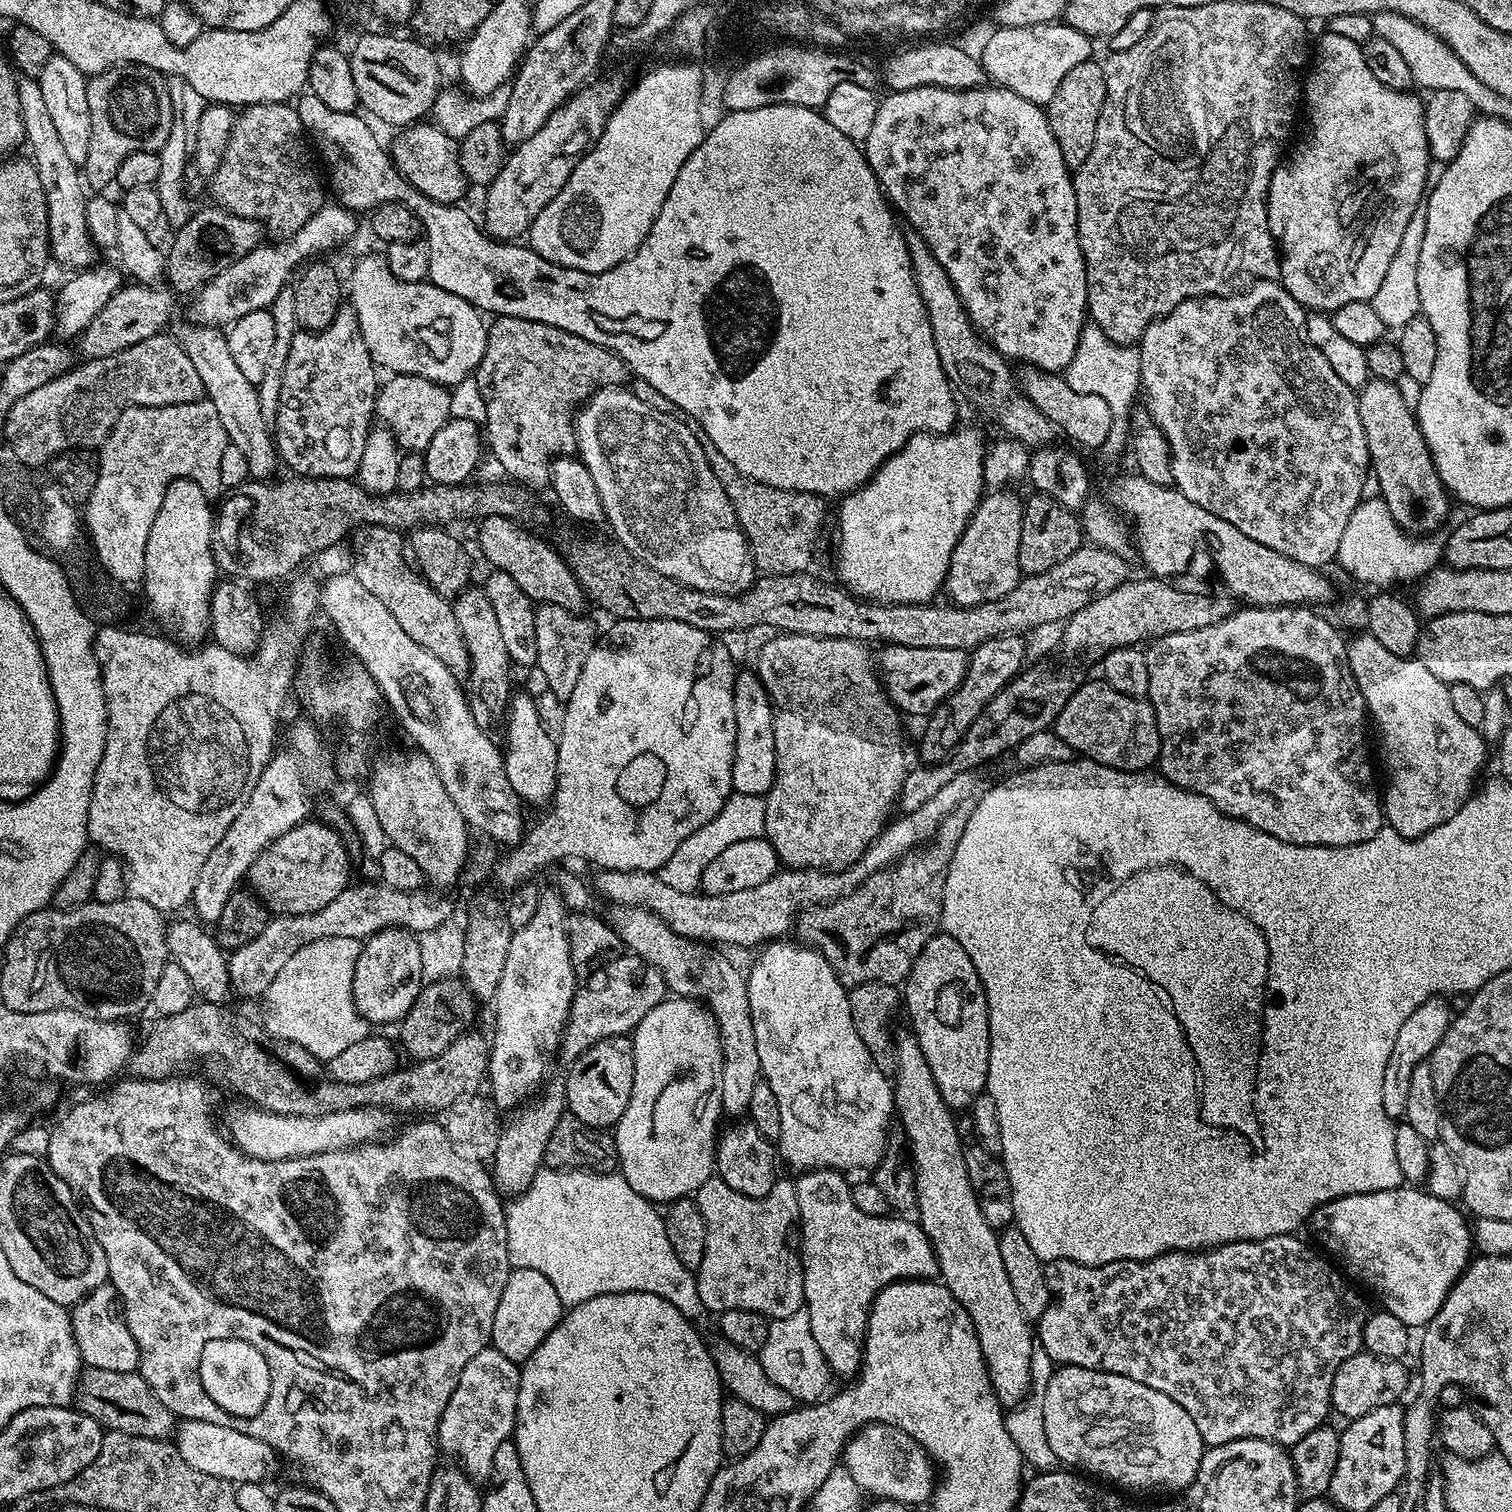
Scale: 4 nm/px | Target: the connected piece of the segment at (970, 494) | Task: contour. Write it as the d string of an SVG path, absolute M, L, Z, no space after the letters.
M963 426L957 427L955 430L950 432L945 432L943 434L937 434L934 432L918 432L915 436L909 438L908 441L905 442L904 446L897 450L890 457L889 460L881 466L881 468L876 471L875 474L872 475L872 478L865 482L865 484L861 488L855 488L854 491L849 492L847 496L843 497L839 501L840 504L840 553L836 556L836 572L840 577L838 577L839 583L843 585L847 591L851 592L853 596L867 600L869 602L875 602L877 604L927 604L929 602L935 601L937 599L936 591L939 593L944 586L944 579L946 578L946 574L950 570L950 554L954 554L954 546L958 546L958 538L962 538L962 534L966 530L966 526L968 525L968 519L972 517L974 514L974 510L979 506L982 497L986 492L986 485L984 482L984 458L986 455L986 440L984 444L984 436L979 432L976 428L963 428Z

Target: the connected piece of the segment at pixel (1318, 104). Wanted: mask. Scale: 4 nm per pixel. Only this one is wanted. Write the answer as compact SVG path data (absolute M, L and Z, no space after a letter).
M1321 31L1320 41L1315 41L1310 52L1310 67L1306 72L1306 79L1302 84L1302 108L1308 111L1308 141L1301 148L1293 147L1281 159L1280 165L1274 170L1268 187L1268 225L1270 234L1276 240L1280 254L1280 278L1279 283L1284 289L1299 302L1300 307L1309 313L1322 312L1331 314L1337 312L1346 302L1371 301L1376 295L1382 278L1393 261L1394 254L1401 244L1402 234L1413 217L1414 210L1420 199L1426 196L1426 189L1429 187L1428 164L1428 143L1426 142L1426 130L1424 129L1424 100L1421 97L1412 96L1411 91L1399 92L1390 90L1370 74L1370 66L1366 66L1366 58L1362 58L1360 45L1355 44L1348 37L1341 34L1334 34L1330 31Z

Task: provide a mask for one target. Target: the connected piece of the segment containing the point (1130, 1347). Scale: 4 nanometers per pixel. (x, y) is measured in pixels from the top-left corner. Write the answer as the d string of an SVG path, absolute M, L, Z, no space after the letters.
M1289 1234L1261 1240L1230 1242L1207 1250L1167 1252L1149 1260L1119 1260L1102 1264L1099 1268L1069 1260L1049 1260L1044 1265L1044 1273L1052 1291L1052 1301L1048 1304L1046 1314L1042 1314L1038 1322L1039 1347L1046 1350L1056 1366L1069 1364L1082 1366L1086 1370L1122 1374L1122 1378L1134 1378L1134 1382L1142 1382L1142 1386L1150 1386L1150 1390L1159 1390L1166 1394L1166 1398L1174 1398L1174 1402L1178 1402L1178 1406L1182 1406L1182 1410L1186 1410L1186 1414L1194 1418L1194 1426L1198 1426L1198 1434L1202 1434L1205 1445L1225 1444L1242 1438L1269 1440L1285 1446L1296 1444L1306 1438L1310 1430L1321 1427L1327 1421L1324 1419L1330 1416L1334 1374L1338 1374L1338 1366L1342 1366L1346 1358L1361 1351L1364 1327L1370 1315L1370 1308L1364 1305L1363 1298L1345 1279L1341 1269L1331 1259L1321 1255L1315 1247L1307 1248L1298 1237L1299 1235Z

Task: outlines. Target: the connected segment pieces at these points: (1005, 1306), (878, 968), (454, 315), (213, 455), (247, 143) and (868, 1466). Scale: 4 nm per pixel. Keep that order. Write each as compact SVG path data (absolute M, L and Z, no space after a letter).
M911 1031L904 1033L894 1045L896 1054L896 1070L894 1073L894 1095L896 1098L895 1115L900 1116L900 1124L908 1135L908 1148L912 1151L910 1167L916 1173L916 1206L920 1212L918 1223L932 1243L936 1251L936 1261L940 1267L939 1279L962 1302L966 1314L970 1314L970 1322L974 1322L974 1330L978 1334L978 1342L982 1346L984 1361L990 1374L990 1382L1001 1408L1013 1409L1023 1403L1032 1391L1031 1354L1034 1347L1034 1332L1030 1329L1030 1321L1022 1314L1018 1301L1014 1299L1014 1289L1010 1287L1010 1277L1006 1275L1006 1266L1002 1262L1002 1254L998 1250L1000 1237L997 1229L992 1228L982 1218L982 1210L978 1198L974 1194L974 1186L970 1186L970 1174L966 1170L964 1150L965 1141L960 1141L960 1132L956 1129L953 1109L942 1098L938 1086L934 1082L934 1074L930 1074L930 1066L918 1046L916 1037Z
M964 806L946 814L946 818L942 818L942 826L938 826L929 843L914 852L907 852L890 867L870 874L870 878L866 878L866 882L862 882L850 894L831 900L829 904L813 904L811 908L805 908L794 921L794 932L800 935L797 936L799 943L821 952L845 986L866 982L903 985L926 942L930 942L930 938L941 931L942 894L946 890L946 874L950 870L954 850L966 830L968 814L969 809Z
M383 255L364 256L353 266L352 273L346 276L346 300L358 318L372 363L381 369L389 368L389 373L421 376L430 378L430 382L453 386L462 383L467 376L469 379L482 362L482 354L486 354L488 324L479 308L466 302L466 298L458 298L458 294L450 294L450 290L442 290L437 284L402 282L394 278Z
M206 398L194 404L133 408L128 415L124 415L120 426L116 428L115 436L108 442L107 451L104 452L103 479L97 484L89 508L89 519L96 535L97 548L113 576L122 580L134 580L140 576L141 569L146 570L146 538L150 538L150 526L154 526L154 517L158 514L158 506L162 506L162 498L170 482L193 480L198 482L198 486L202 486L209 498L221 495L220 464L222 450L226 450L228 444L228 435L226 430L222 430L218 410L214 410L214 406Z
M291 103L250 104L241 112L244 113L241 116L239 113L233 119L232 133L228 139L224 157L221 158L216 171L210 176L212 196L216 199L213 201L230 214L257 220L263 231L267 235L268 232L272 235L269 237L293 236L298 230L302 230L302 226L306 226L306 222L310 222L310 218L314 218L319 208L325 207L326 204L326 199L324 200L326 188L322 183L321 173L319 176L315 166L312 165L313 153L310 151L309 137Z
M865 1424L852 1433L844 1446L842 1465L863 1493L875 1499L893 1500L909 1506L927 1505L936 1489L938 1468L925 1450L906 1430L889 1424Z

